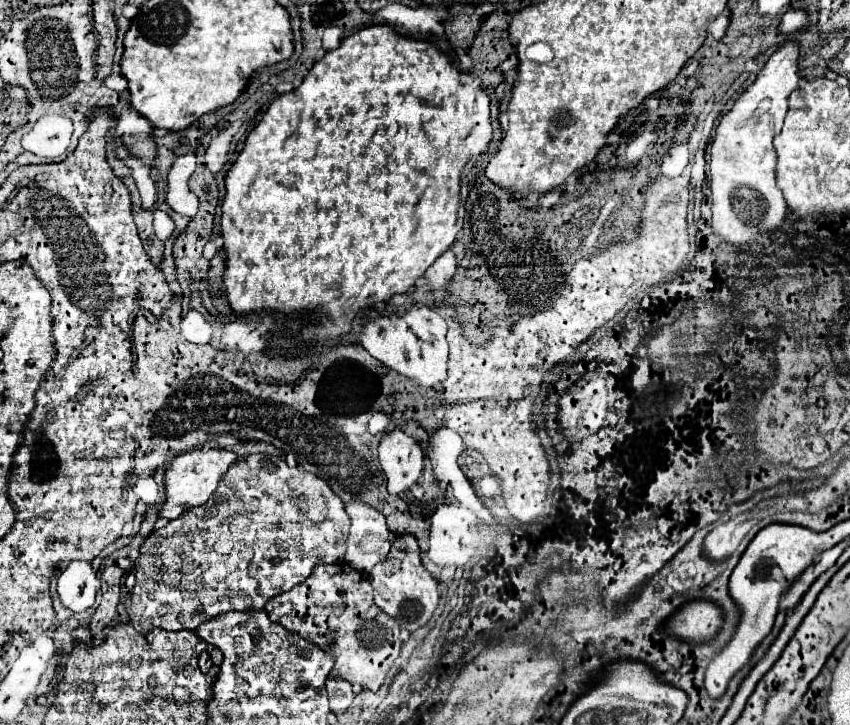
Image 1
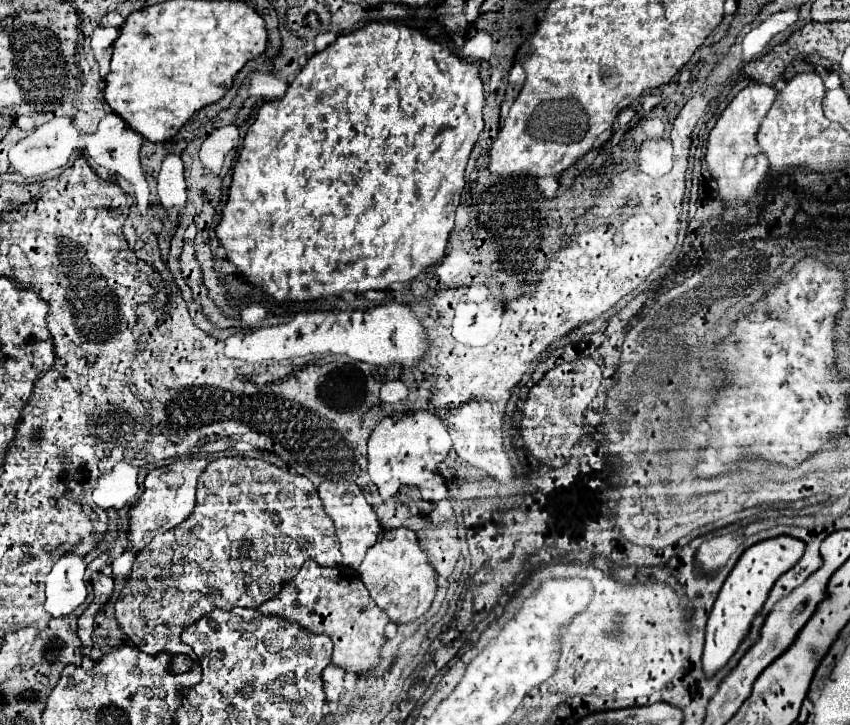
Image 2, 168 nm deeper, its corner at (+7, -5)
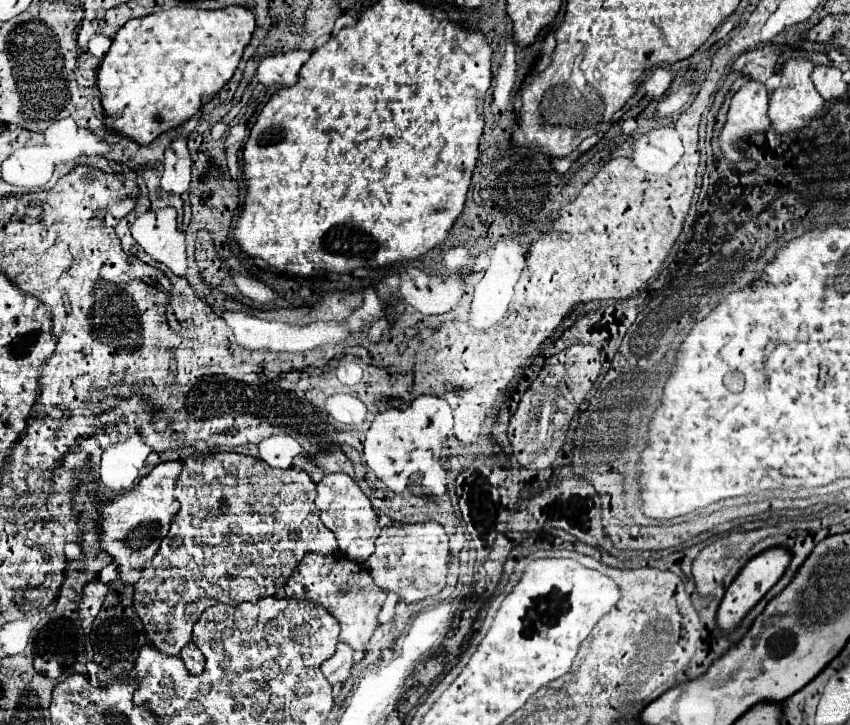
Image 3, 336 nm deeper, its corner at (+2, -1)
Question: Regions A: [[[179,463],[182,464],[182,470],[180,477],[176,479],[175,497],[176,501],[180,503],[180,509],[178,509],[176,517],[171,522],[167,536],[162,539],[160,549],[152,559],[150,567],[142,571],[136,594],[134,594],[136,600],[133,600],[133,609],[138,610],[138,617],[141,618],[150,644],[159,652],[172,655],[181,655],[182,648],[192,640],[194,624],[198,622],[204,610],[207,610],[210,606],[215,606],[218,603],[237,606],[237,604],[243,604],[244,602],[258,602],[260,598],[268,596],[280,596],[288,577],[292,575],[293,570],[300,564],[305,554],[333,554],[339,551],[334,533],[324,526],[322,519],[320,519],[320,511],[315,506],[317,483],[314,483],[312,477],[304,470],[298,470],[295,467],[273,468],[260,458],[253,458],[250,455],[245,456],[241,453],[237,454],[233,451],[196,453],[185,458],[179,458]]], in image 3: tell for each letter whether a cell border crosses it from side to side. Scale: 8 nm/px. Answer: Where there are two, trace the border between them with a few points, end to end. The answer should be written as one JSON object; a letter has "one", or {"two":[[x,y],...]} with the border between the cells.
{"A":"one"}

